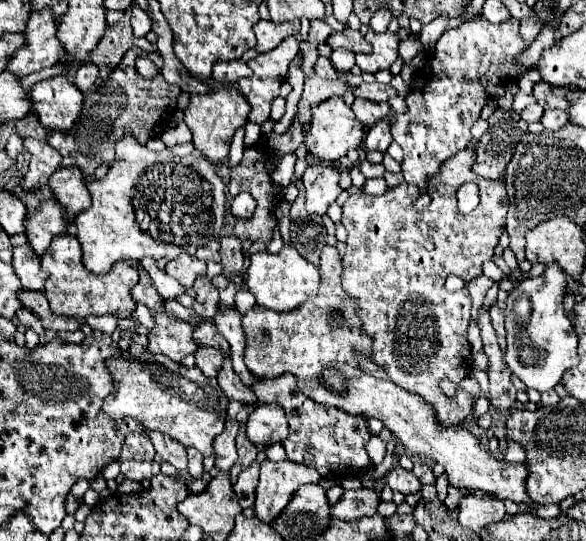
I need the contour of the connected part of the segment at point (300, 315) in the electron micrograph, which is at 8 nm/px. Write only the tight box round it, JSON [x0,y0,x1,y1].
[243,246,533,508]

